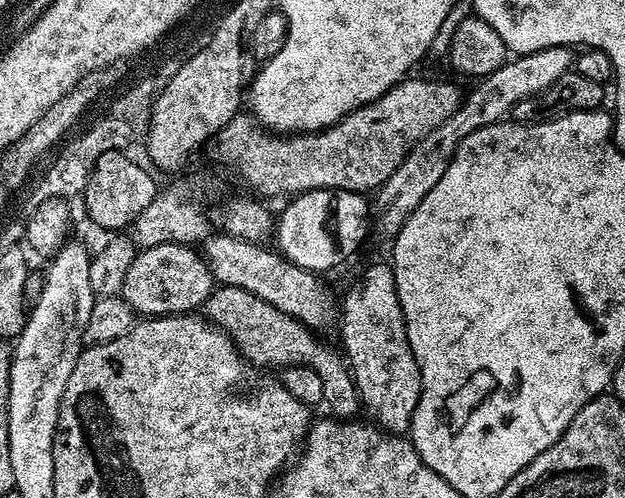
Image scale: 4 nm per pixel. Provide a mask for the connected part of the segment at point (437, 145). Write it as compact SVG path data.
M553 46L537 50L531 54L520 54L511 57L496 72L492 72L486 78L477 83L478 86L471 94L463 97L462 105L440 124L440 128L432 128L428 136L421 138L408 152L408 156L388 176L388 180L382 183L376 191L378 197L378 215L372 218L372 234L378 238L393 240L404 228L404 224L420 208L424 196L436 188L440 176L444 176L446 166L454 156L454 151L459 144L466 141L469 134L475 134L480 128L492 126L503 121L502 114L510 114L517 102L524 102L541 96L550 89L560 76L564 76L575 65L576 54L569 46Z

